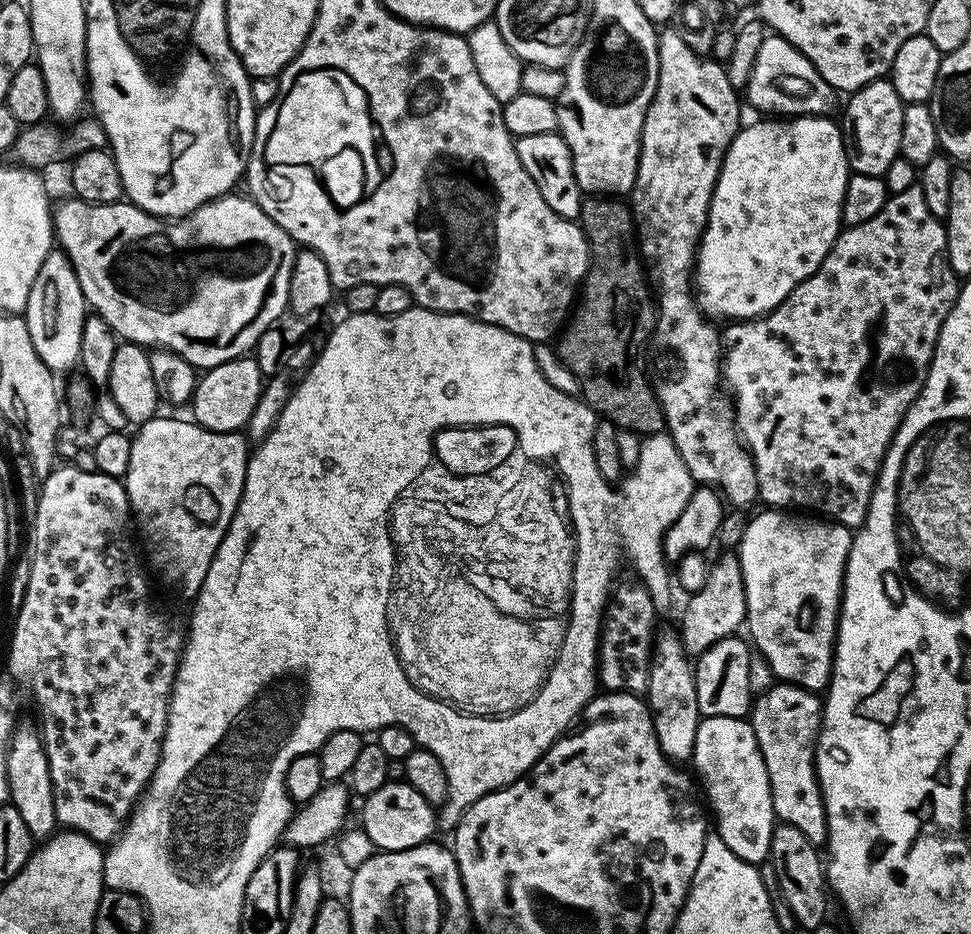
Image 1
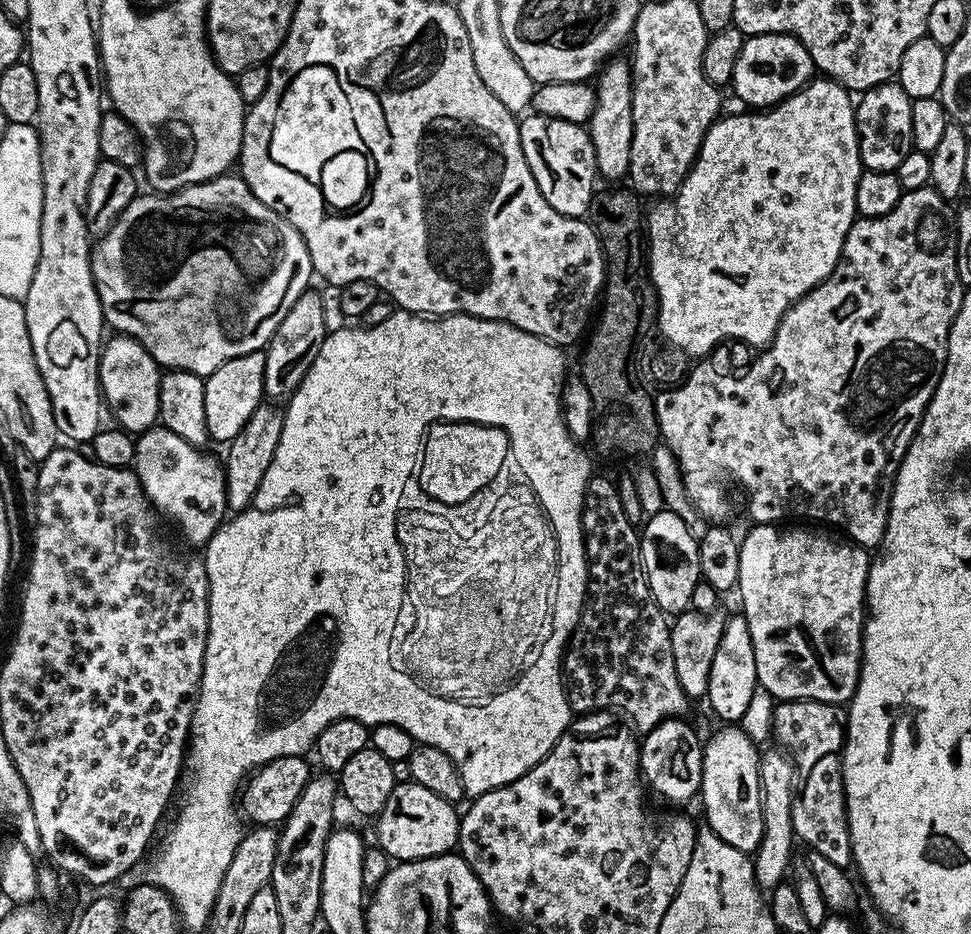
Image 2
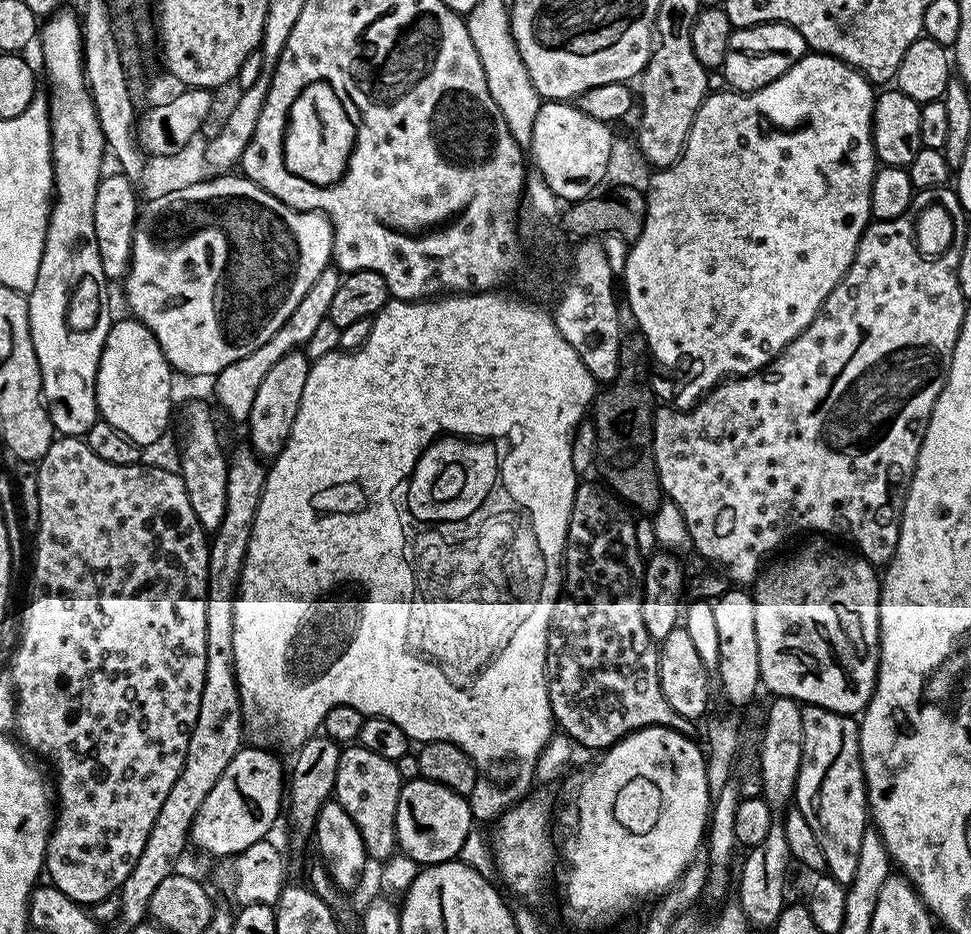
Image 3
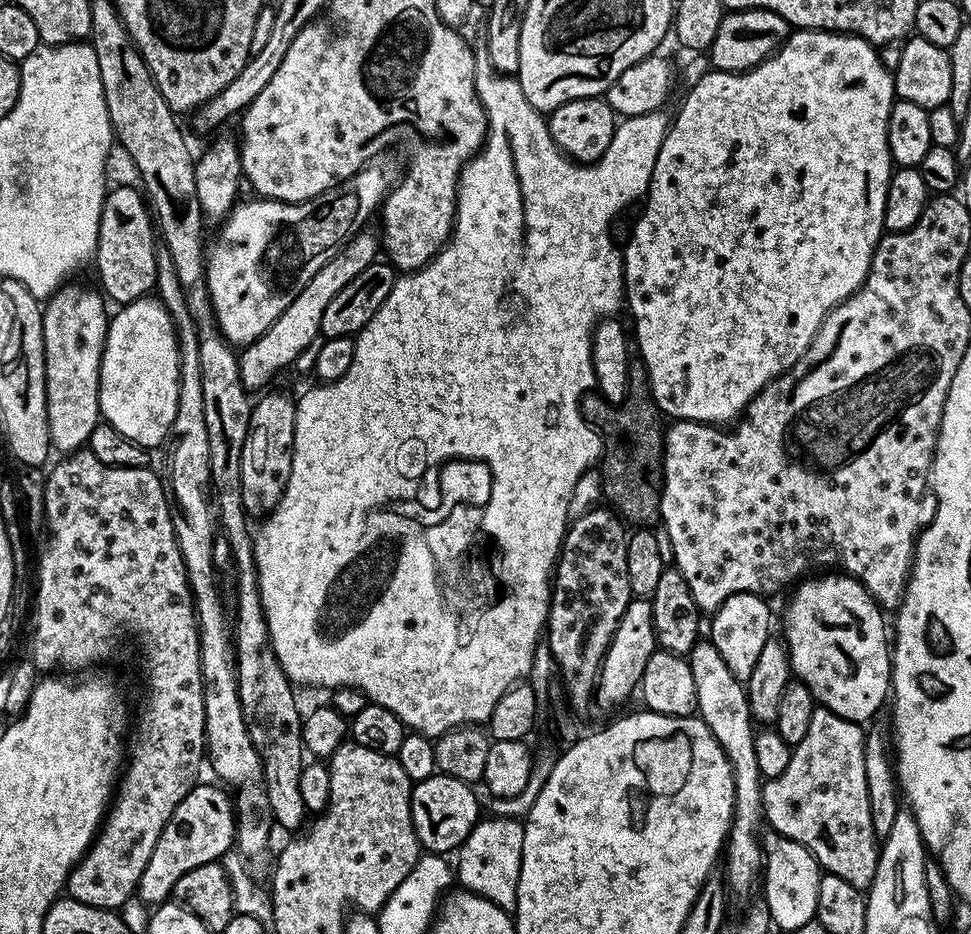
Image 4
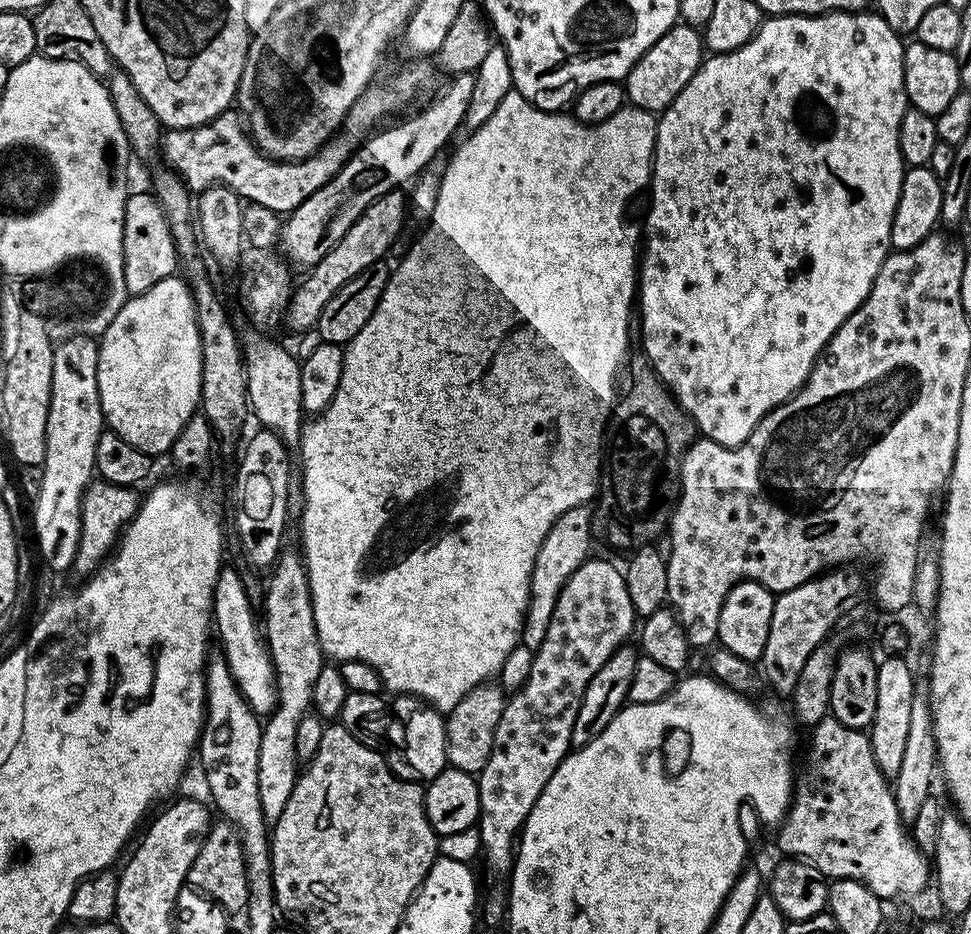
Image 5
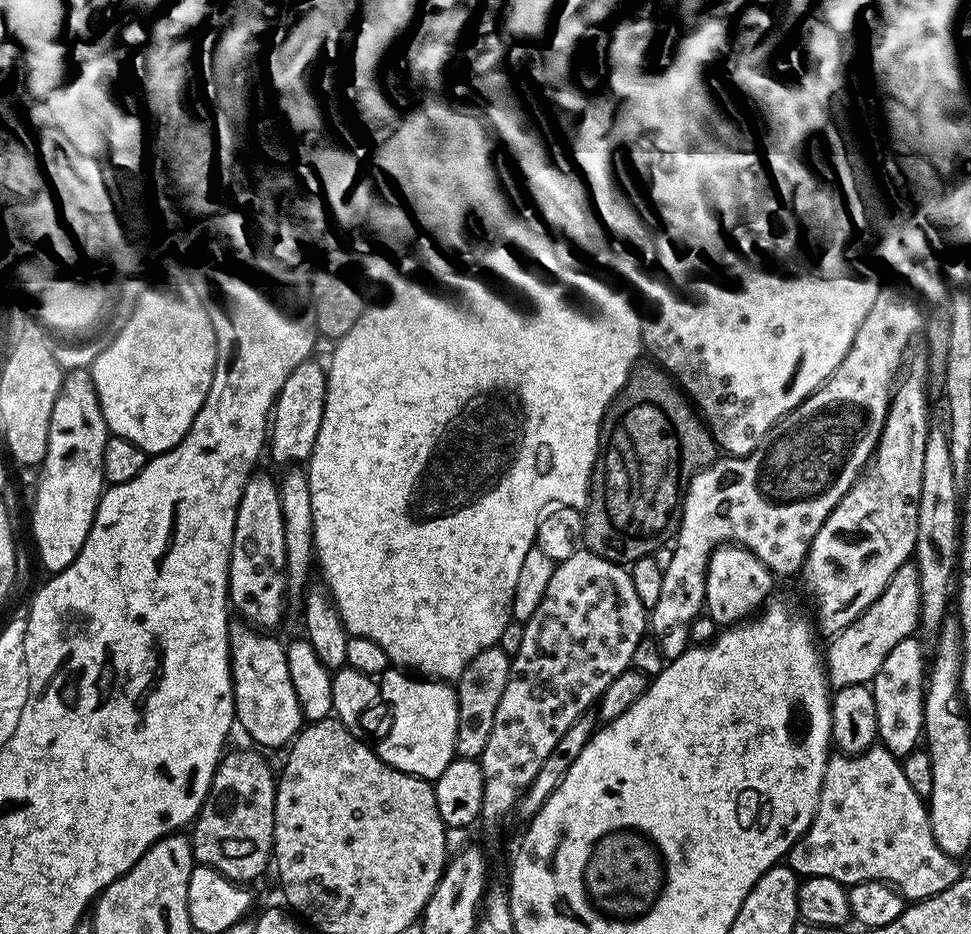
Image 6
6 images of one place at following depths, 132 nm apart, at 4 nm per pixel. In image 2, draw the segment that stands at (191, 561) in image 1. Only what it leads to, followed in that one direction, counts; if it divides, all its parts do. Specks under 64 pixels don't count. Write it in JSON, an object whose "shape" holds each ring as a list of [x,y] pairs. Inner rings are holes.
{"shape":[[[153,426],[146,432],[141,432],[135,437],[136,459],[134,461],[134,471],[140,480],[140,485],[145,494],[148,495],[149,502],[161,517],[169,516],[174,523],[180,527],[180,532],[192,544],[203,546],[225,523],[226,515],[229,511],[226,502],[226,486],[224,485],[224,465],[219,459],[207,456],[207,451],[195,448],[185,439],[180,438],[166,427]]]}

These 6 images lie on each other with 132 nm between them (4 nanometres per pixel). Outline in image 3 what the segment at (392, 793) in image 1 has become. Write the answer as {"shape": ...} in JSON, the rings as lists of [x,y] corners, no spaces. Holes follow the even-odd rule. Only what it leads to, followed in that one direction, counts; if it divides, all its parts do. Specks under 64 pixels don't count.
{"shape":[[[423,778],[406,780],[401,783],[398,794],[398,814],[396,815],[396,842],[399,851],[419,866],[441,864],[447,860],[457,859],[463,843],[473,830],[472,808],[465,797],[446,786],[438,786],[438,782],[430,782]]]}

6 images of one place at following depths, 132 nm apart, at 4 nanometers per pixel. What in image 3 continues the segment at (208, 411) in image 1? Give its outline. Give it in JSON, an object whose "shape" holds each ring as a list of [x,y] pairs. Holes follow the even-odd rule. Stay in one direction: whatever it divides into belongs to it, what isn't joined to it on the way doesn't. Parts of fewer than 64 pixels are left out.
{"shape":[[[335,266],[324,268],[322,274],[318,274],[318,278],[314,278],[314,286],[310,286],[310,290],[306,290],[306,298],[302,298],[302,302],[298,302],[294,314],[290,314],[290,318],[286,318],[286,322],[276,331],[274,338],[270,338],[270,342],[258,346],[258,350],[254,350],[254,354],[246,354],[246,358],[238,358],[238,362],[230,362],[230,366],[223,368],[214,377],[216,400],[220,403],[221,410],[230,419],[240,420],[240,422],[247,421],[250,410],[254,406],[254,398],[258,394],[258,386],[262,386],[262,378],[266,378],[270,366],[274,366],[274,362],[278,362],[278,358],[282,358],[282,354],[290,354],[303,349],[308,346],[304,344],[310,343],[315,338],[316,331],[328,320],[330,301],[334,299],[334,293],[337,292],[341,279],[342,273],[339,268]]]}

